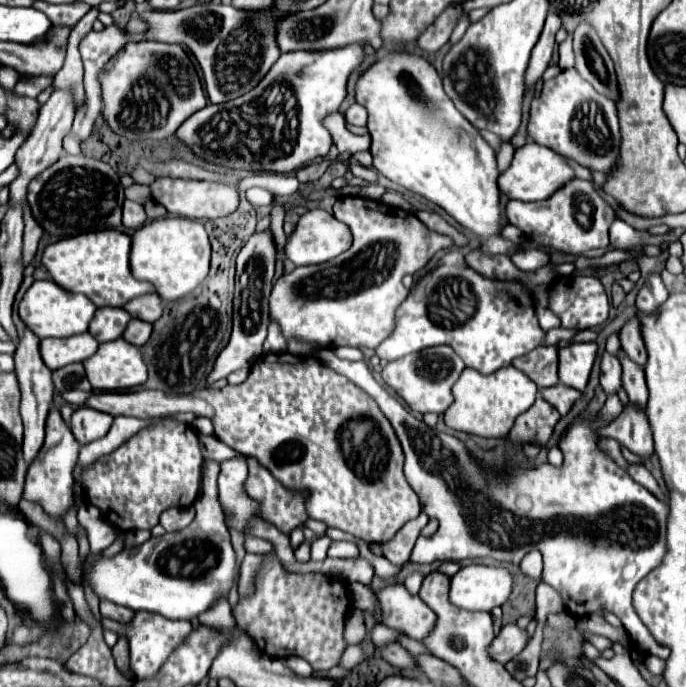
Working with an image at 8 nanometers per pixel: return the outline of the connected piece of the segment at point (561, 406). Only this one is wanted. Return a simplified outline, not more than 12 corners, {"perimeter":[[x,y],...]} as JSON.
{"perimeter":[[558,383],[540,389],[542,399],[566,415],[580,391]]}

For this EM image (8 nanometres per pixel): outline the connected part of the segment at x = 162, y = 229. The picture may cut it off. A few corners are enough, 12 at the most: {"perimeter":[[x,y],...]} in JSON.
{"perimeter":[[162,217],[132,235],[130,271],[164,301],[208,275],[200,221]]}

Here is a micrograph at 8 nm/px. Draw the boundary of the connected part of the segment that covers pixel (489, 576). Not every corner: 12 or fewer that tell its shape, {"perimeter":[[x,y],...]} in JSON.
{"perimeter":[[468,565],[450,579],[450,603],[500,607],[512,589],[504,567]]}

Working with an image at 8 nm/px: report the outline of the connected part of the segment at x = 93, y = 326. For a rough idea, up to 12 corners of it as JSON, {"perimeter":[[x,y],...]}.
{"perimeter":[[102,307],[88,327],[100,343],[122,337],[130,315]]}

